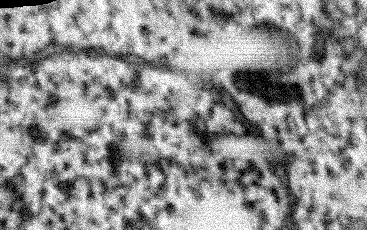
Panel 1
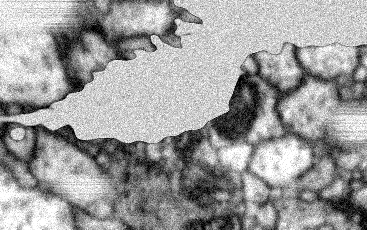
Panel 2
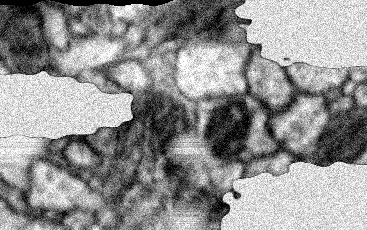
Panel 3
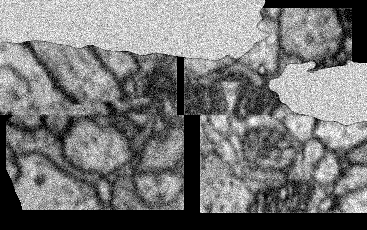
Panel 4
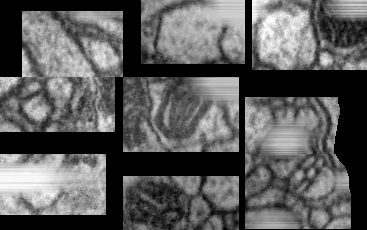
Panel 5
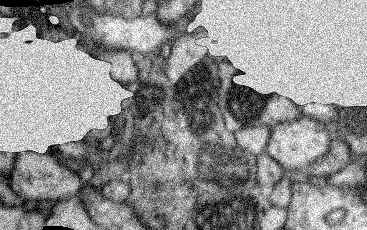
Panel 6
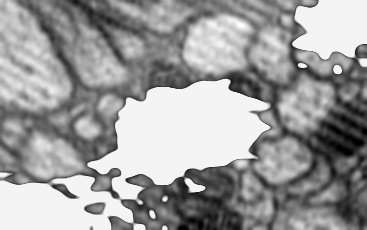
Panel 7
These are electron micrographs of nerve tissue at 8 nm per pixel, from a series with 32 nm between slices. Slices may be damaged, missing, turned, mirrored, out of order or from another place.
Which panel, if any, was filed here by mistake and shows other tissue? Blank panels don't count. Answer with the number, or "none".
1

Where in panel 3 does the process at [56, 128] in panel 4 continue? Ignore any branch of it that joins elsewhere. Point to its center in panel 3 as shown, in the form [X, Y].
[14, 167]

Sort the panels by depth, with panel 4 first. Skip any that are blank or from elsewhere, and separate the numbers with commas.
4, 5, 7, 6, 2, 3

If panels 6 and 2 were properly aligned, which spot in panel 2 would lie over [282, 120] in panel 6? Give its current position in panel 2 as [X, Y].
[266, 137]

